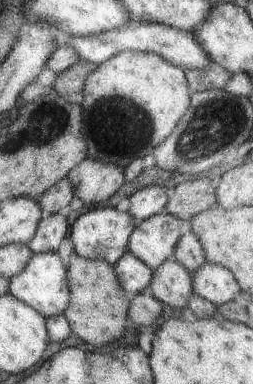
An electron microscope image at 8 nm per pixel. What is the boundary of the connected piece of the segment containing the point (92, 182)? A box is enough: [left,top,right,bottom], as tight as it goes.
[66,158,124,206]

